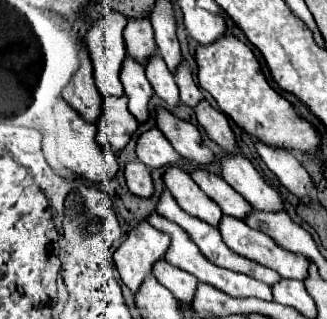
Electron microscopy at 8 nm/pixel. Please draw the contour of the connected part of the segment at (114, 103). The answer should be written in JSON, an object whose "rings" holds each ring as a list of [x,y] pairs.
{"rings":[[[126,97],[104,99],[102,117],[98,123],[98,143],[110,147],[114,153],[122,151],[138,129],[138,121],[126,107]]]}

